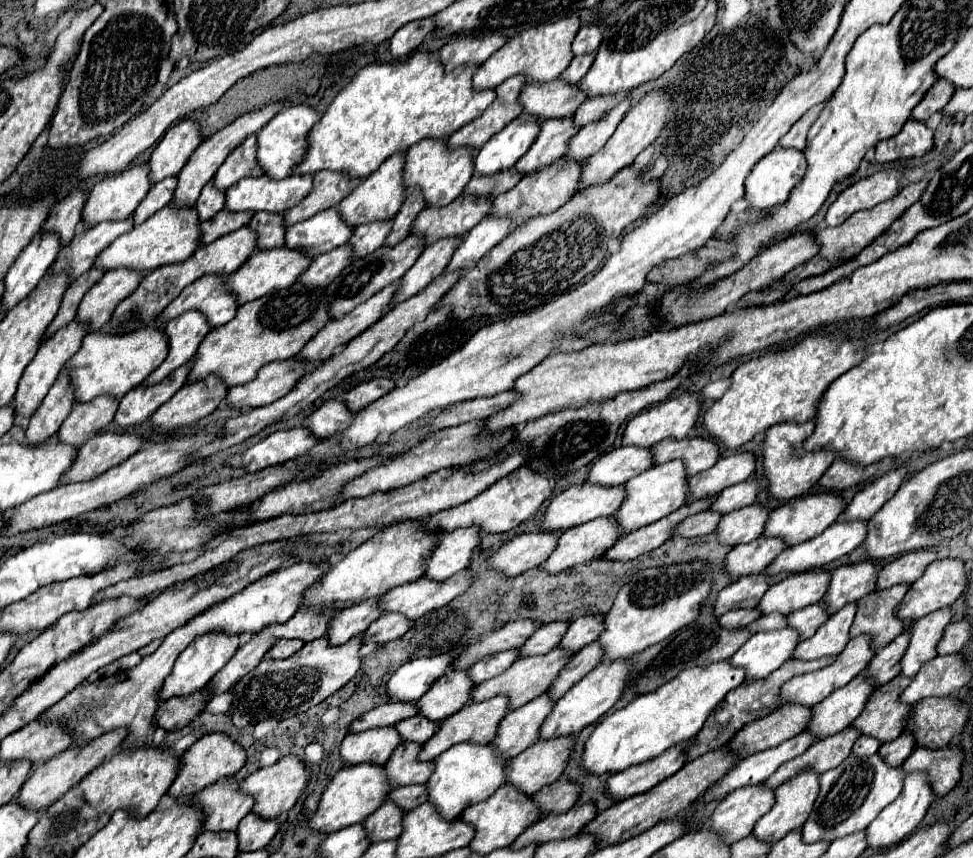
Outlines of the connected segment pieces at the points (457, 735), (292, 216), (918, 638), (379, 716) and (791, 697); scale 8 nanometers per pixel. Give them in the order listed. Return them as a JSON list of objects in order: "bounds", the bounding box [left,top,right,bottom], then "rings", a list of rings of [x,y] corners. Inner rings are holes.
[{"bounds":[420,697,508,761],"rings":[[[492,697],[488,701],[480,701],[480,703],[468,703],[464,709],[460,709],[458,713],[450,715],[448,719],[442,721],[438,733],[424,743],[424,749],[420,753],[422,761],[432,761],[436,759],[444,749],[450,749],[456,743],[462,741],[474,741],[474,743],[490,743],[496,733],[498,733],[498,725],[500,721],[506,717],[508,713],[508,697]]]},{"bounds":[286,171,360,225],"rings":[[[320,171],[314,175],[314,189],[312,193],[298,203],[296,207],[292,207],[286,213],[286,225],[294,225],[298,221],[310,219],[312,215],[336,207],[348,193],[352,193],[358,187],[360,181],[352,181],[350,177],[344,177],[344,173],[336,173],[336,171]]]},{"bounds":[900,607,954,677],"rings":[[[944,607],[936,613],[930,613],[922,619],[912,621],[912,637],[910,645],[900,661],[902,673],[908,677],[914,677],[924,663],[928,663],[932,657],[938,657],[936,653],[936,641],[944,635],[944,629],[952,623],[954,611],[950,607]]]},{"bounds":[350,701,418,733],"rings":[[[388,701],[376,709],[372,709],[370,713],[358,717],[352,725],[350,731],[358,733],[358,731],[366,731],[372,727],[386,727],[386,725],[396,725],[402,719],[408,719],[412,715],[418,713],[418,707],[414,701]]]},{"bounds":[782,635,876,707],"rings":[[[860,635],[860,637],[854,637],[846,649],[836,657],[836,661],[820,671],[812,671],[808,675],[802,675],[802,677],[796,677],[792,681],[788,681],[784,687],[782,687],[782,699],[784,703],[802,703],[802,705],[808,705],[808,707],[814,707],[816,703],[824,701],[832,691],[844,687],[846,683],[850,683],[856,675],[860,675],[868,663],[872,661],[872,657],[876,655],[876,649],[872,649],[872,637],[868,635]]]}]

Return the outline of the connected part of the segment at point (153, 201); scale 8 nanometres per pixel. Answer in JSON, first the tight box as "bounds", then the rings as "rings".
{"bounds":[134,175,176,225],"rings":[[[176,175],[174,177],[168,177],[166,181],[160,181],[156,185],[152,185],[152,189],[148,191],[146,199],[138,205],[138,209],[134,211],[134,225],[138,223],[144,223],[152,213],[156,213],[158,209],[162,209],[164,205],[168,205],[172,201],[172,195],[174,195],[174,189],[176,189]]]}

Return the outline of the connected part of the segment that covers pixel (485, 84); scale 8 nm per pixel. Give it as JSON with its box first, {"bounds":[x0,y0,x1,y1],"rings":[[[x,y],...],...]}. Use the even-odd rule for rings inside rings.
{"bounds":[474,15,580,89],"rings":[[[576,15],[564,16],[564,19],[541,23],[525,29],[510,39],[504,47],[500,47],[474,75],[474,87],[476,89],[494,89],[500,83],[504,83],[508,77],[524,73],[528,81],[552,81],[554,77],[560,77],[560,73],[570,65],[574,53],[572,53],[572,41],[580,29],[580,19]]]}

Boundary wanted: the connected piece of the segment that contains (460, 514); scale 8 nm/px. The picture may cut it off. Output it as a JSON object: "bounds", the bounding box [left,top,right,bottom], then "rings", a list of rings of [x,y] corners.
{"bounds":[428,467,560,533],"rings":[[[520,467],[506,475],[504,479],[496,481],[492,487],[488,487],[484,493],[476,495],[468,503],[462,503],[458,507],[452,507],[448,511],[440,511],[428,519],[428,527],[454,531],[456,527],[470,527],[480,525],[484,533],[502,533],[518,527],[522,521],[532,519],[540,505],[552,495],[556,485],[560,483],[560,477],[544,477],[544,473],[532,473],[528,467]]]}

